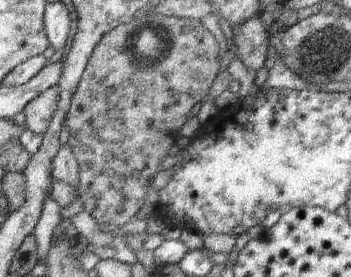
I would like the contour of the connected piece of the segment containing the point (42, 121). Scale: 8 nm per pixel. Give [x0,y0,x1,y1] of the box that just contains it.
[23,87,58,134]

